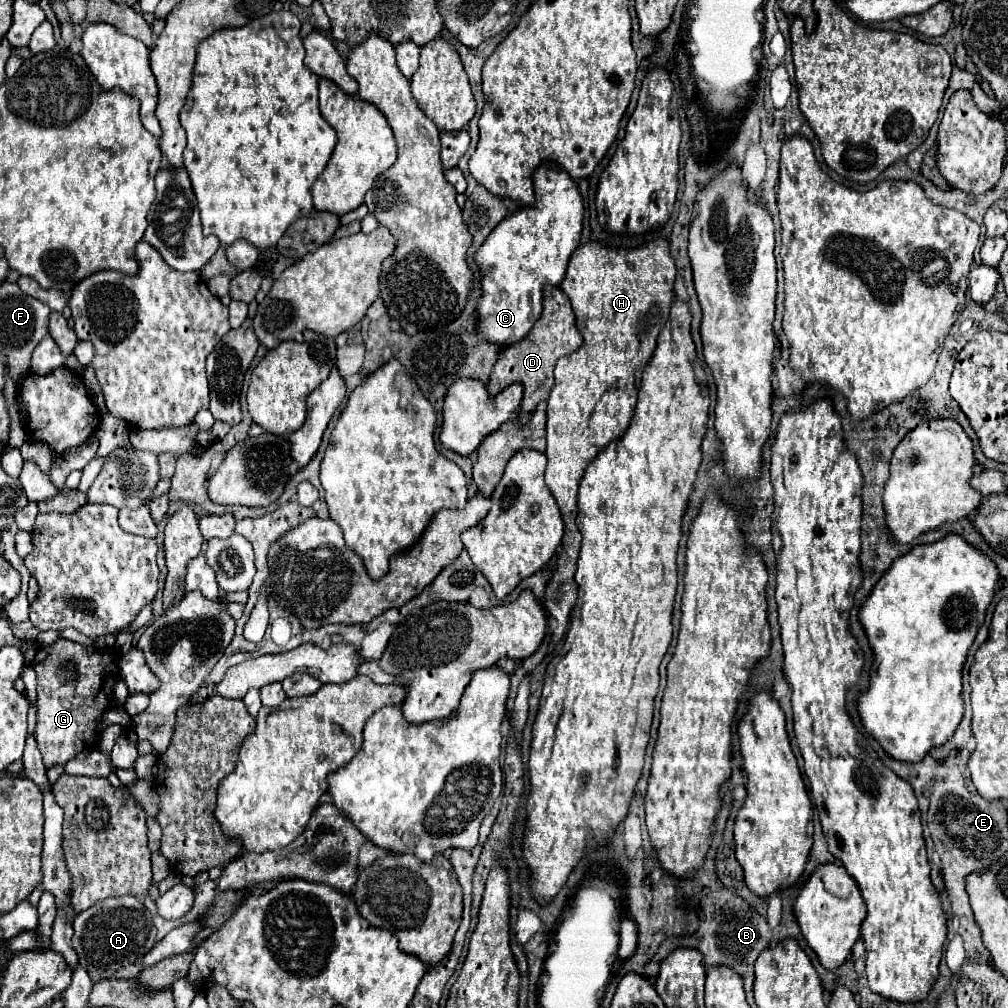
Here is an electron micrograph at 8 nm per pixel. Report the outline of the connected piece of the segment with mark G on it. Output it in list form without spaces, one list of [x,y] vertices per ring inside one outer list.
[[[55,640],[49,646],[39,646],[33,670],[37,674],[37,728],[35,742],[43,754],[45,766],[67,764],[75,754],[95,744],[101,716],[115,704],[113,690],[119,676],[121,652],[113,648],[97,648],[93,654],[73,640]]]

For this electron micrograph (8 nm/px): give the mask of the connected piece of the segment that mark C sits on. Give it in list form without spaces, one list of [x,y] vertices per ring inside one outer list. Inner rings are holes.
[[[541,164],[533,176],[535,204],[509,214],[485,244],[475,262],[481,268],[483,296],[479,300],[479,338],[499,346],[523,340],[541,316],[541,292],[545,284],[559,286],[571,252],[579,246],[583,222],[583,198],[575,180],[557,164]]]

